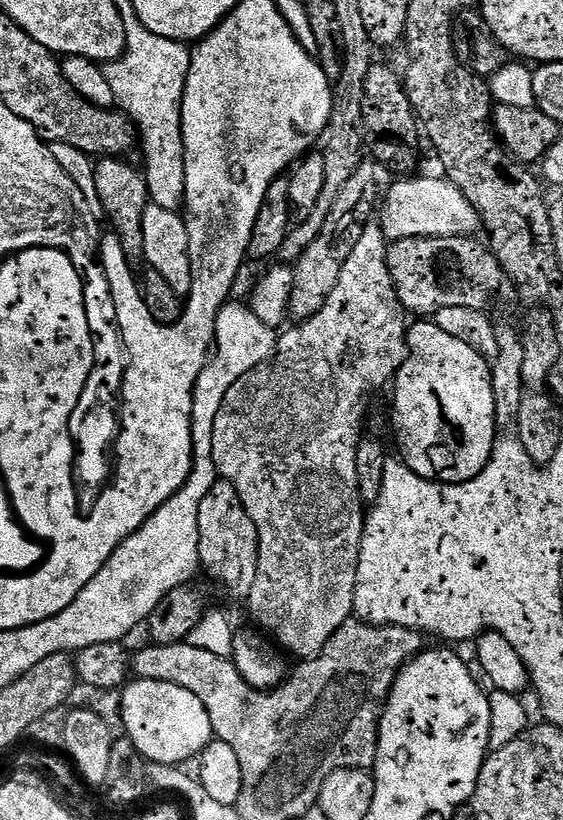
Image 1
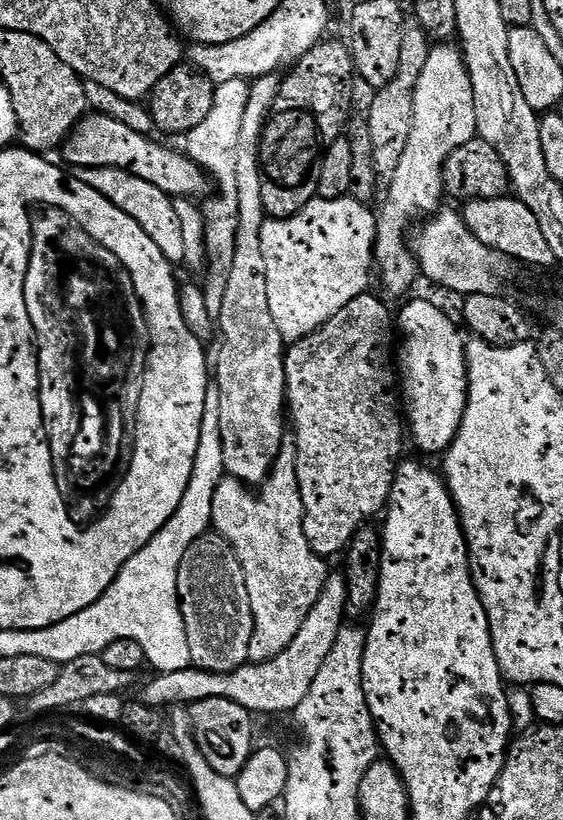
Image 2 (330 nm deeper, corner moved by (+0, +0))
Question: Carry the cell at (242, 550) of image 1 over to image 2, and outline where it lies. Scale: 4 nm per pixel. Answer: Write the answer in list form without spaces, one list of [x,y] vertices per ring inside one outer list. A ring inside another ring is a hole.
[[[215,530],[200,535],[186,550],[182,566],[178,566],[178,598],[195,667],[207,672],[233,672],[249,663],[250,638],[256,627],[242,562],[238,562],[230,542]]]

